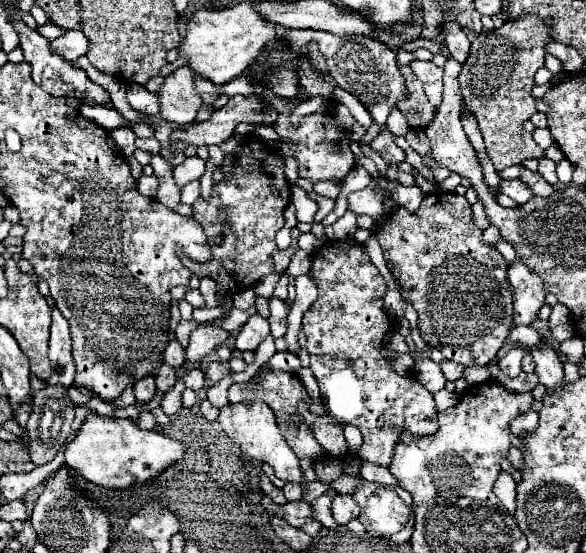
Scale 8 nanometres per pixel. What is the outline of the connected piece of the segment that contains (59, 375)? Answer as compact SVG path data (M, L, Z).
M51 307L51 339L48 343L48 358L53 367L53 375L47 379L49 385L73 385L75 361L71 355L71 333L69 323L59 313L57 307Z

